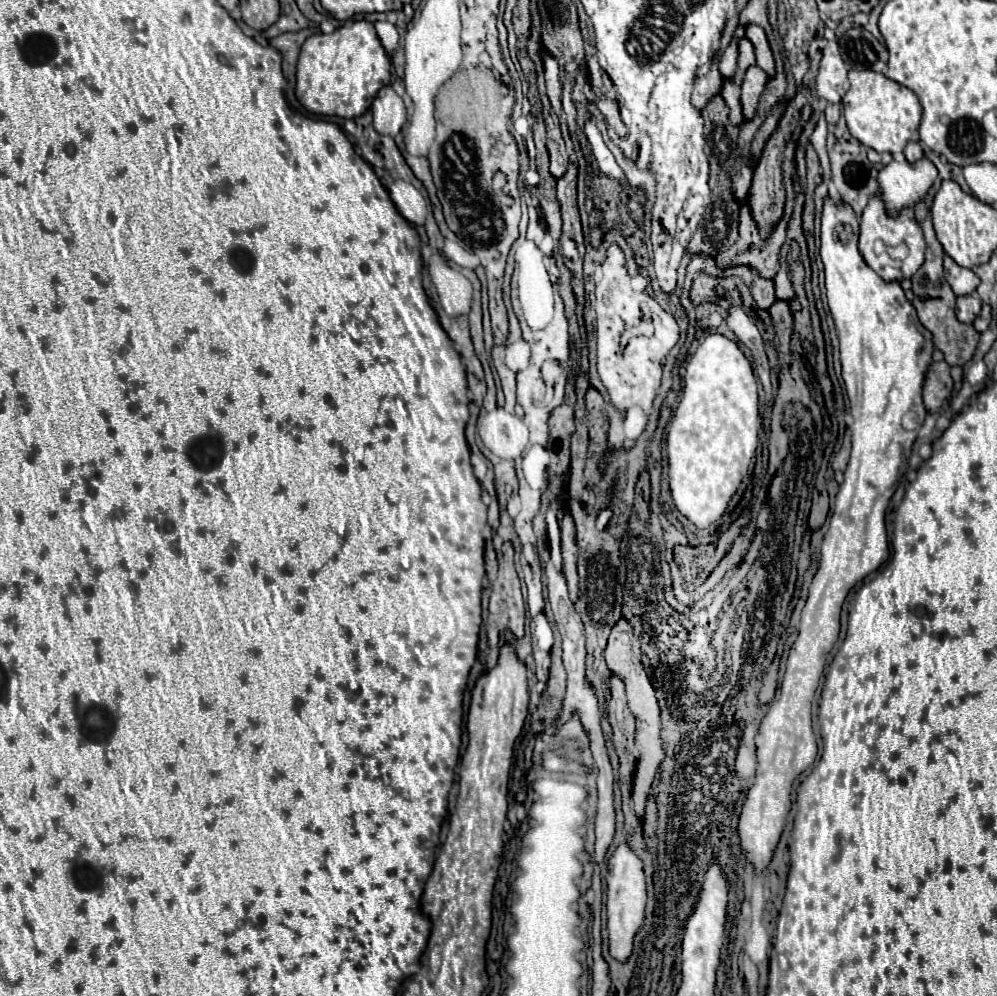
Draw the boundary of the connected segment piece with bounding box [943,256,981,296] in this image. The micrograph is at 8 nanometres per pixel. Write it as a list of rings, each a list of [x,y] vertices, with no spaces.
[[[945,256],[945,278],[949,282],[949,286],[953,288],[955,296],[965,296],[965,294],[973,294],[979,286],[979,276],[969,270],[969,268],[963,268],[959,264],[955,264],[949,256]]]

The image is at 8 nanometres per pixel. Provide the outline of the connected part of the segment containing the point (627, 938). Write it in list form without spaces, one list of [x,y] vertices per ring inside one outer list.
[[[627,842],[619,844],[609,858],[607,866],[607,930],[609,930],[609,952],[617,960],[627,960],[633,948],[633,936],[645,918],[645,872],[641,858],[631,850]]]

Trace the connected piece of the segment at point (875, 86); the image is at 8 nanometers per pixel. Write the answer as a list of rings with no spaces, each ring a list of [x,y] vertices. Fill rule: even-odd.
[[[851,70],[849,82],[851,88],[843,96],[841,104],[851,136],[855,136],[863,146],[877,150],[879,154],[903,152],[907,142],[911,140],[911,134],[917,132],[921,124],[923,110],[917,96],[909,88],[873,70]]]

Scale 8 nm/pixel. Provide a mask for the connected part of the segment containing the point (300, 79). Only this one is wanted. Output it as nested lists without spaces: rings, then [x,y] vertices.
[[[357,20],[351,22],[349,26],[337,28],[331,34],[315,34],[305,40],[296,66],[295,94],[303,104],[303,108],[313,114],[357,118],[371,106],[371,100],[377,96],[379,88],[387,86],[389,80],[391,80],[391,60],[383,50],[373,24],[367,20]]]

